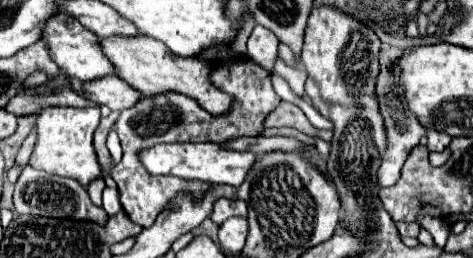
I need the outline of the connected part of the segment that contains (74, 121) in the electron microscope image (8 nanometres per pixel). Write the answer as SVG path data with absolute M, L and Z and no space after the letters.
M56 108L56 110L44 110L36 118L38 128L38 142L34 146L34 152L30 156L30 166L36 170L44 170L62 178L74 178L84 188L88 188L90 182L102 176L100 164L96 160L96 152L92 146L92 134L98 128L100 122L100 108Z

